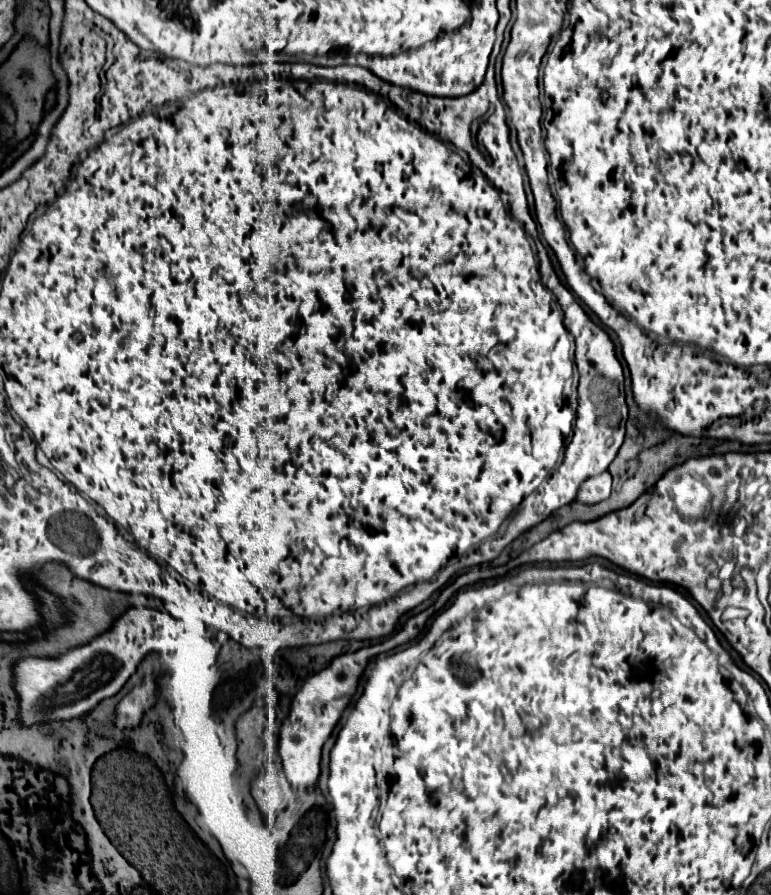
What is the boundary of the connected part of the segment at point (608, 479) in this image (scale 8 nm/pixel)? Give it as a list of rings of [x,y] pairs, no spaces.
[[[602,472],[600,476],[594,476],[592,480],[586,480],[580,486],[578,502],[584,502],[584,504],[602,502],[610,496],[610,490],[612,490],[612,476],[608,472]]]

